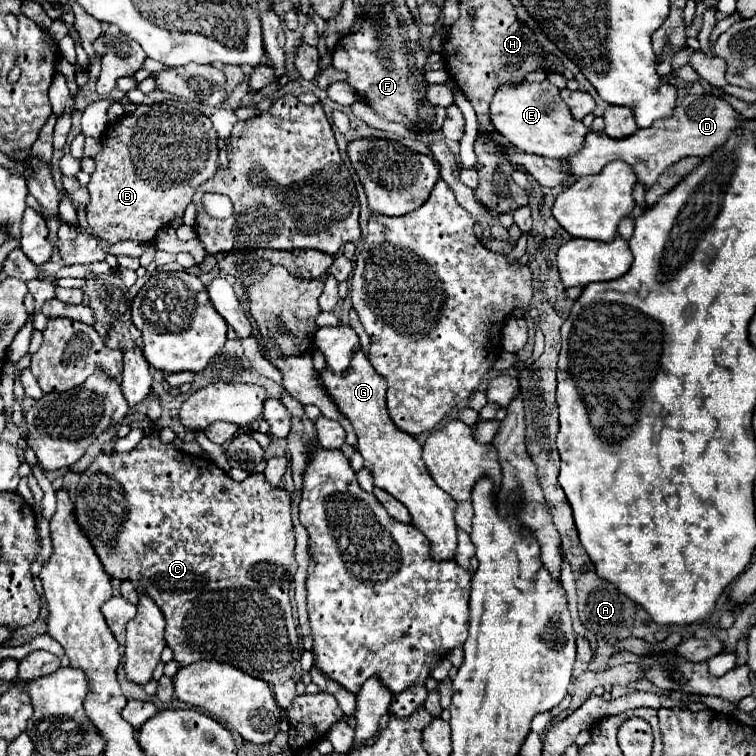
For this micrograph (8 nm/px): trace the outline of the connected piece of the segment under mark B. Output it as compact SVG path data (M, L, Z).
M165 99L161 103L143 103L133 113L123 115L119 121L109 125L105 137L101 139L101 151L95 155L97 167L87 185L91 203L85 209L91 231L109 243L125 239L151 243L159 229L183 215L195 189L215 175L217 151L217 133L213 123L193 103Z

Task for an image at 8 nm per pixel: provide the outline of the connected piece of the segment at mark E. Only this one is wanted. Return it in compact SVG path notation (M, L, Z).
M549 81L503 85L493 97L491 121L497 133L501 133L517 149L549 159L573 157L573 153L581 151L581 143L587 135L587 127L569 113L569 107L559 97L559 89Z

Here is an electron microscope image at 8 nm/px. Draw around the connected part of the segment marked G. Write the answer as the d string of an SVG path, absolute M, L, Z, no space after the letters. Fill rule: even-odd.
M359 349L345 373L323 369L319 375L341 413L353 423L357 433L357 451L363 455L365 467L373 473L375 487L391 493L409 509L411 525L421 529L429 539L433 559L455 559L457 525L453 521L453 511L457 503L441 487L437 487L437 483L429 475L421 459L421 445L417 443L417 439L391 423L385 403L385 379L373 369L369 357L363 353L363 349Z

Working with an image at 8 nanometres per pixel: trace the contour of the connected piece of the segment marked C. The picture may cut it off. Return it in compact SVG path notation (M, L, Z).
M157 433L143 437L137 447L129 453L101 453L89 467L87 471L81 473L77 493L75 493L75 519L81 527L83 533L87 533L97 557L101 559L105 573L111 579L121 579L121 581L131 581L135 585L135 591L139 595L149 595L157 607L163 611L167 619L165 627L165 641L175 653L175 661L181 665L191 665L201 659L211 659L219 663L229 663L241 671L245 671L251 677L263 679L273 687L273 693L279 701L279 707L289 709L293 703L295 693L295 681L293 681L293 669L301 659L299 651L299 635L297 635L297 625L291 615L291 605L289 605L289 585L291 579L297 571L295 563L295 531L291 523L291 499L285 489L271 487L265 479L263 473L253 473L249 475L243 483L233 481L227 477L223 469L219 469L211 459L205 457L189 457L183 451L175 449L171 443L165 445L159 441Z

